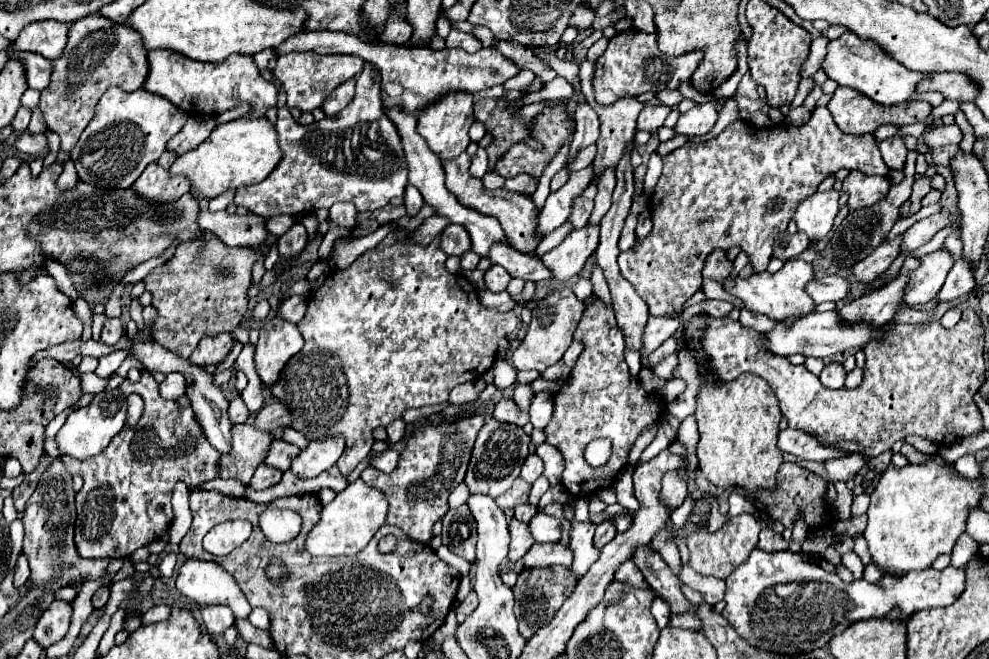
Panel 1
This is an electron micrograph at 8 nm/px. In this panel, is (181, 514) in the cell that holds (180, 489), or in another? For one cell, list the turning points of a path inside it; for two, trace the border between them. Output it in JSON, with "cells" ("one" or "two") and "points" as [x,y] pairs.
{"cells":"one","points":[[181,501]]}

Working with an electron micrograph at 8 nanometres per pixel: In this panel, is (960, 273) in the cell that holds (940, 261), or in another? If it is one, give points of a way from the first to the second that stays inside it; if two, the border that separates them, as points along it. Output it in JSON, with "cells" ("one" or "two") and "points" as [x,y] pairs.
{"cells":"two","points":[[934,301],[937,297],[937,294],[940,292],[940,289],[944,286],[946,277],[948,276],[950,269],[952,269],[953,267],[954,260]]}

